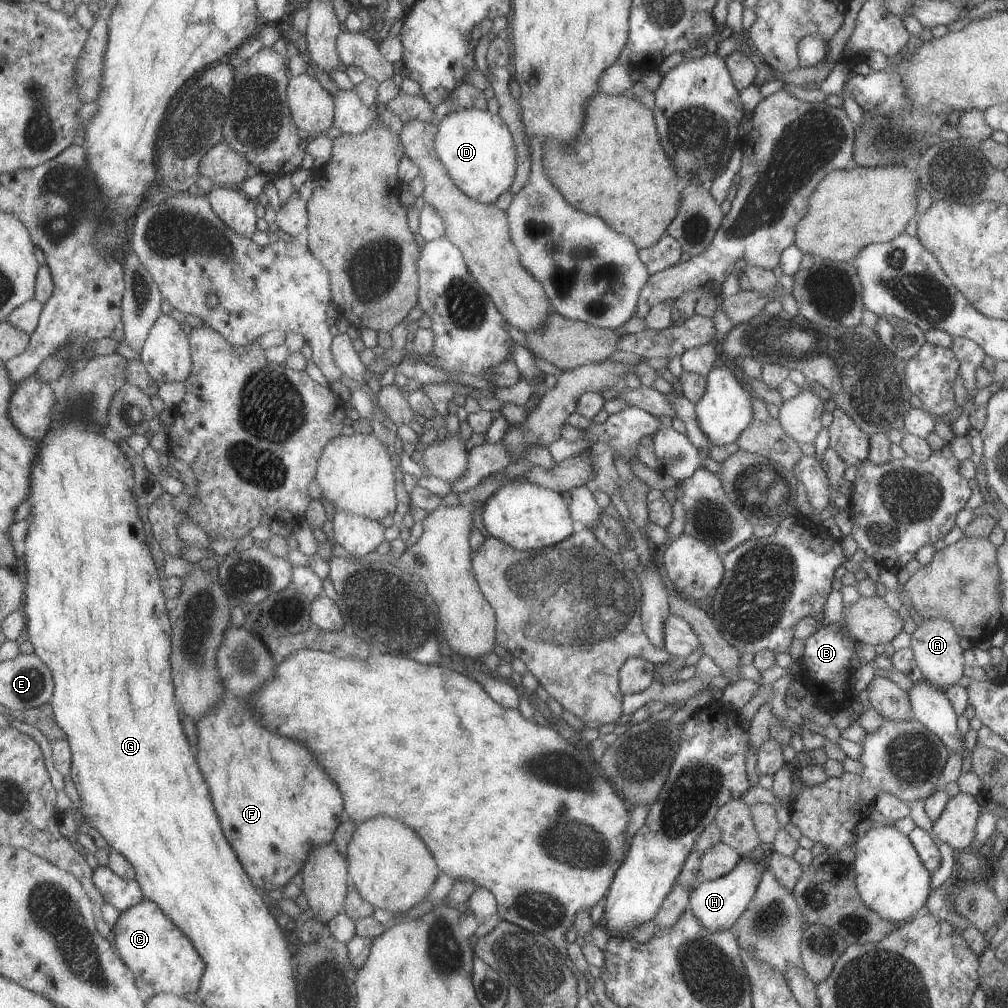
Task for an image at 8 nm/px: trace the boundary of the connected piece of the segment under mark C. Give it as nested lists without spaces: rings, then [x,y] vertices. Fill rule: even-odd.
[[[145,898],[137,906],[120,912],[112,928],[111,938],[123,962],[134,972],[143,994],[149,997],[159,993],[180,997],[197,994],[207,968],[206,962],[199,956],[196,946],[186,933],[155,901]]]

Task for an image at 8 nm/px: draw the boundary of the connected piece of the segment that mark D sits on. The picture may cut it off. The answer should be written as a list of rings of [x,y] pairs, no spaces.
[[[463,109],[462,111],[449,112],[439,122],[438,127],[436,148],[455,184],[458,184],[458,187],[473,200],[494,205],[501,194],[510,190],[518,171],[518,148],[514,133],[511,132],[509,125],[503,120],[499,112],[491,114],[489,110]]]

